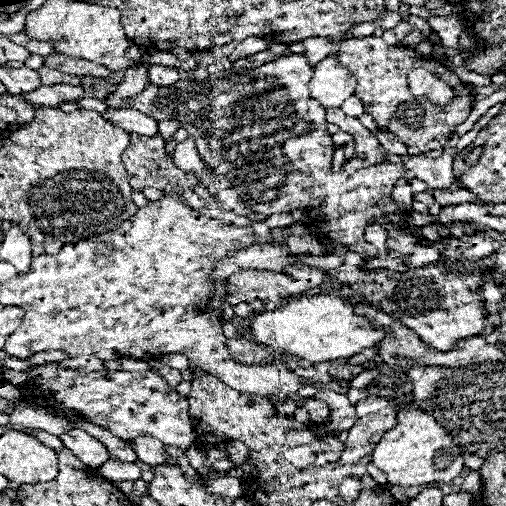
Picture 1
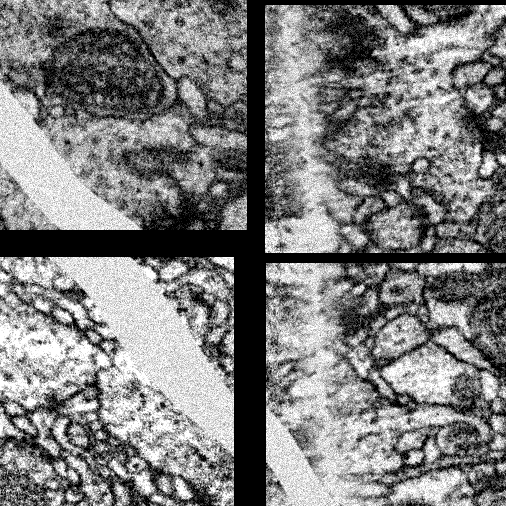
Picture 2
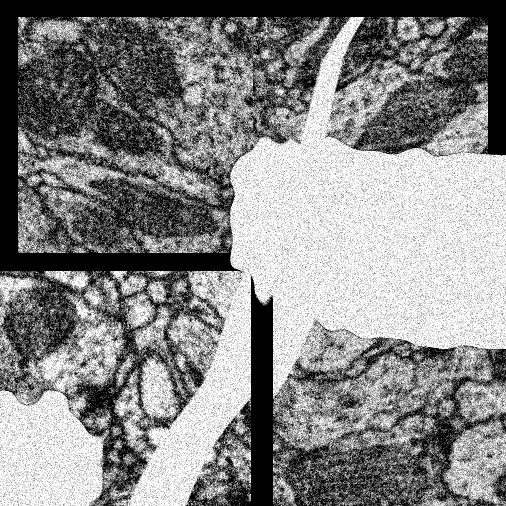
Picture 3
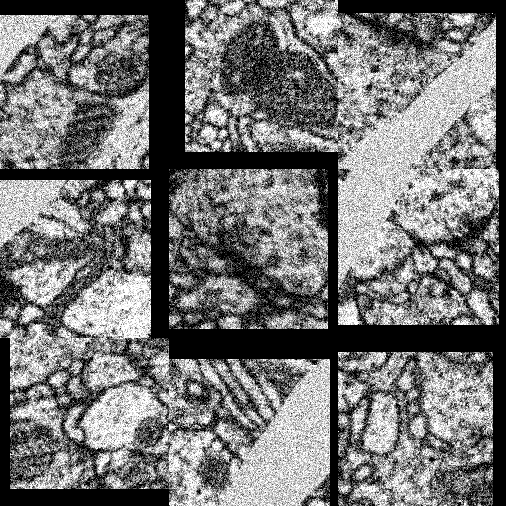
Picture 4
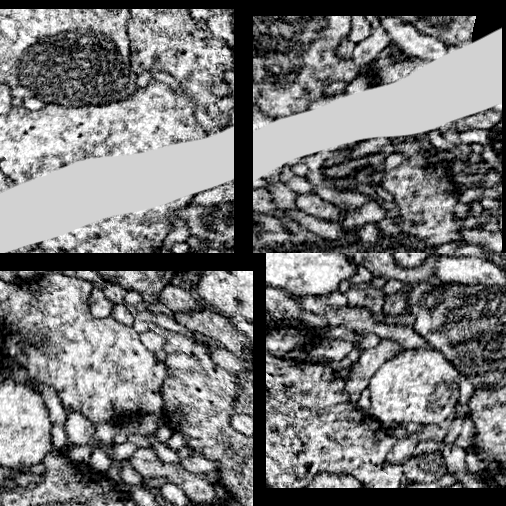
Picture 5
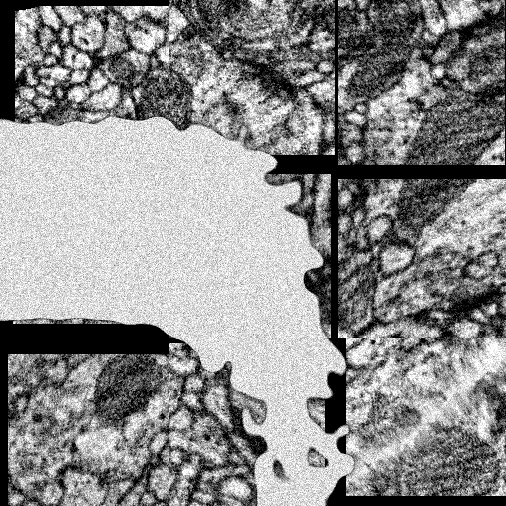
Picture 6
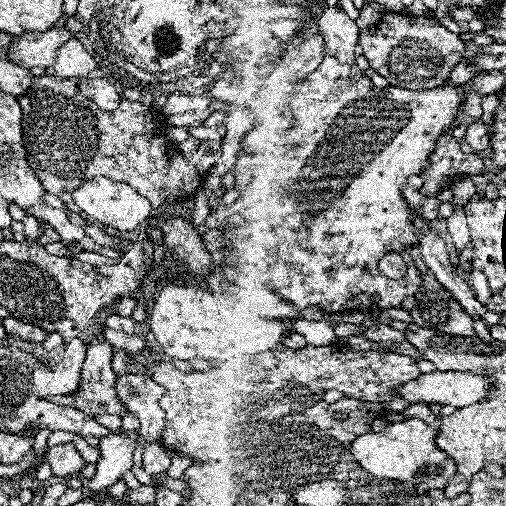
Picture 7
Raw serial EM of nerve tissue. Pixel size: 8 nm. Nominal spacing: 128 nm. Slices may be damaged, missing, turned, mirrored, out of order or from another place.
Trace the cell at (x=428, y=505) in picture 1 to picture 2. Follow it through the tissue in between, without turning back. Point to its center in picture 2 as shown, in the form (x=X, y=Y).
(x=413, y=440)

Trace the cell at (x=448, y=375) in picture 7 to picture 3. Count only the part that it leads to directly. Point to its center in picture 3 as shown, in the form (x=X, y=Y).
(x=475, y=403)

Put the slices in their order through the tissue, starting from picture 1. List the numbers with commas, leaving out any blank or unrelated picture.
1, 5, 2, 4, 3, 6, 7

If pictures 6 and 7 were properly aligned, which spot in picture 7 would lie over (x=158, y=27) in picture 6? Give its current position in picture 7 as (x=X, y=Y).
(x=47, y=46)

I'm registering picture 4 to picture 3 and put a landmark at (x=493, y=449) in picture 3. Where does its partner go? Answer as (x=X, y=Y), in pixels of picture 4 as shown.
(x=135, y=404)

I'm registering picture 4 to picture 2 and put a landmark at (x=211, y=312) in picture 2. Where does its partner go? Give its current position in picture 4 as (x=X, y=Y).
(x=426, y=384)

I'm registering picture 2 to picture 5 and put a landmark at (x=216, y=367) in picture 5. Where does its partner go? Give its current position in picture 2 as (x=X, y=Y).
(x=227, y=330)

